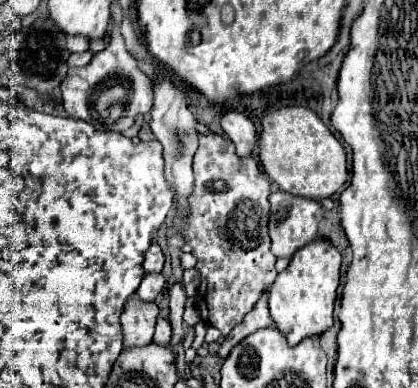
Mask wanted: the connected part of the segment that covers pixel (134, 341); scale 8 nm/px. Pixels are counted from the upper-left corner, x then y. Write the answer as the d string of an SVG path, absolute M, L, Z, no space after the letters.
M131 297L121 315L123 327L123 347L143 347L149 345L155 331L159 309L155 303L143 303L137 297Z

